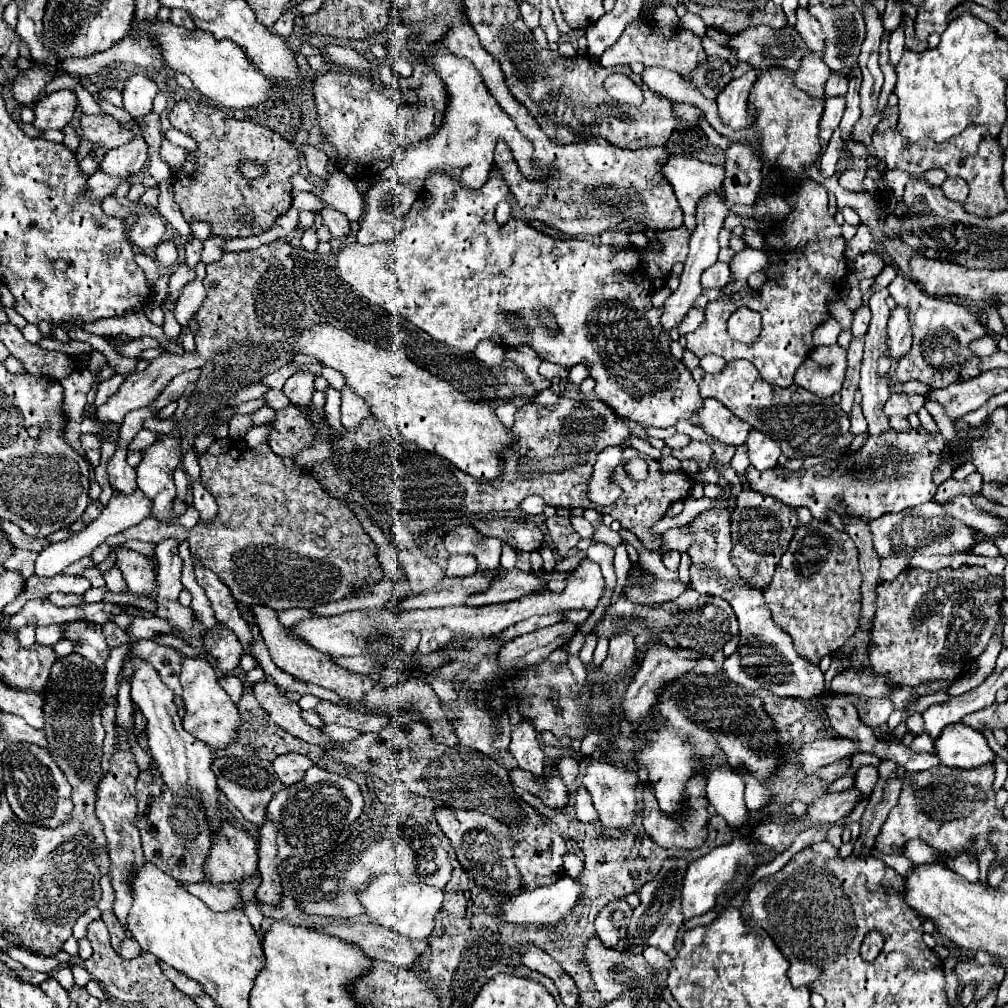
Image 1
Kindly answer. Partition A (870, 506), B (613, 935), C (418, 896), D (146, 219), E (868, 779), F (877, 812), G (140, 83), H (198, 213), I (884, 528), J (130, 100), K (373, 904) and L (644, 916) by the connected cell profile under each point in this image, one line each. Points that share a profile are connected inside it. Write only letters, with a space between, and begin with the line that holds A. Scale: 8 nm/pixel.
A
B
C K
D
E
F
G J
H
I
L

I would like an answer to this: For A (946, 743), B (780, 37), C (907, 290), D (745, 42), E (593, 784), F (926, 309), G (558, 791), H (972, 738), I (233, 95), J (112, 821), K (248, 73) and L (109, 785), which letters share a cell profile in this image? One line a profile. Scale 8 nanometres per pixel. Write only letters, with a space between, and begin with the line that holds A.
A H
B D
C F
E
G
I K
J L

